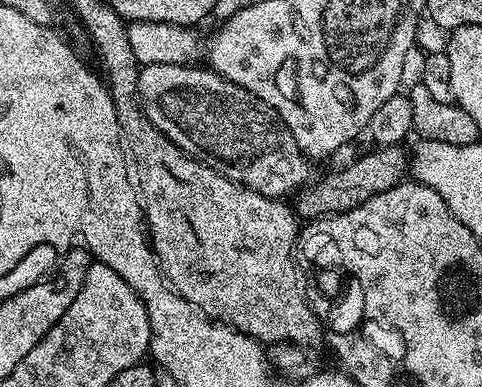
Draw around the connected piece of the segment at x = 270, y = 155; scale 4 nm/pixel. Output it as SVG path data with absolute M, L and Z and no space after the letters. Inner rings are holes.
M151 63L141 66L139 100L147 120L151 120L151 124L155 124L155 128L159 128L163 136L170 138L186 154L208 164L223 177L246 186L248 190L265 190L263 196L278 200L284 199L284 194L296 195L310 181L311 162L300 150L299 144L295 144L295 136L277 115L275 108L267 106L263 99L253 95L247 88L216 74L212 68L200 70L198 66L179 63Z

